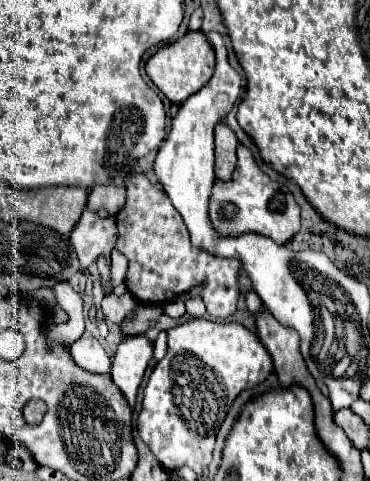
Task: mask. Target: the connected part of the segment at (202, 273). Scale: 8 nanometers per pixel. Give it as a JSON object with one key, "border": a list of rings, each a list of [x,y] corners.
{"border":[[[143,174],[133,176],[127,184],[127,202],[117,214],[117,228],[117,250],[129,260],[125,284],[139,302],[165,304],[171,302],[171,298],[189,292],[193,286],[207,282],[207,290],[203,292],[207,312],[213,318],[227,318],[235,314],[239,296],[239,260],[217,258],[191,246],[187,226],[183,224],[179,212],[173,208],[163,190],[151,186]]]}

